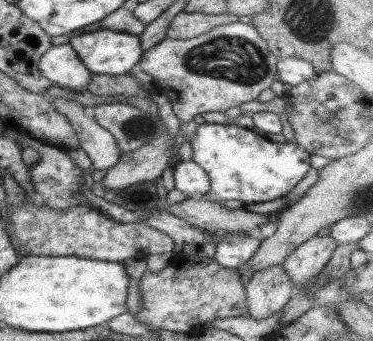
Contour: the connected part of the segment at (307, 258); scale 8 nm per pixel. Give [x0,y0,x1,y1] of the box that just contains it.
[281,235,338,288]

